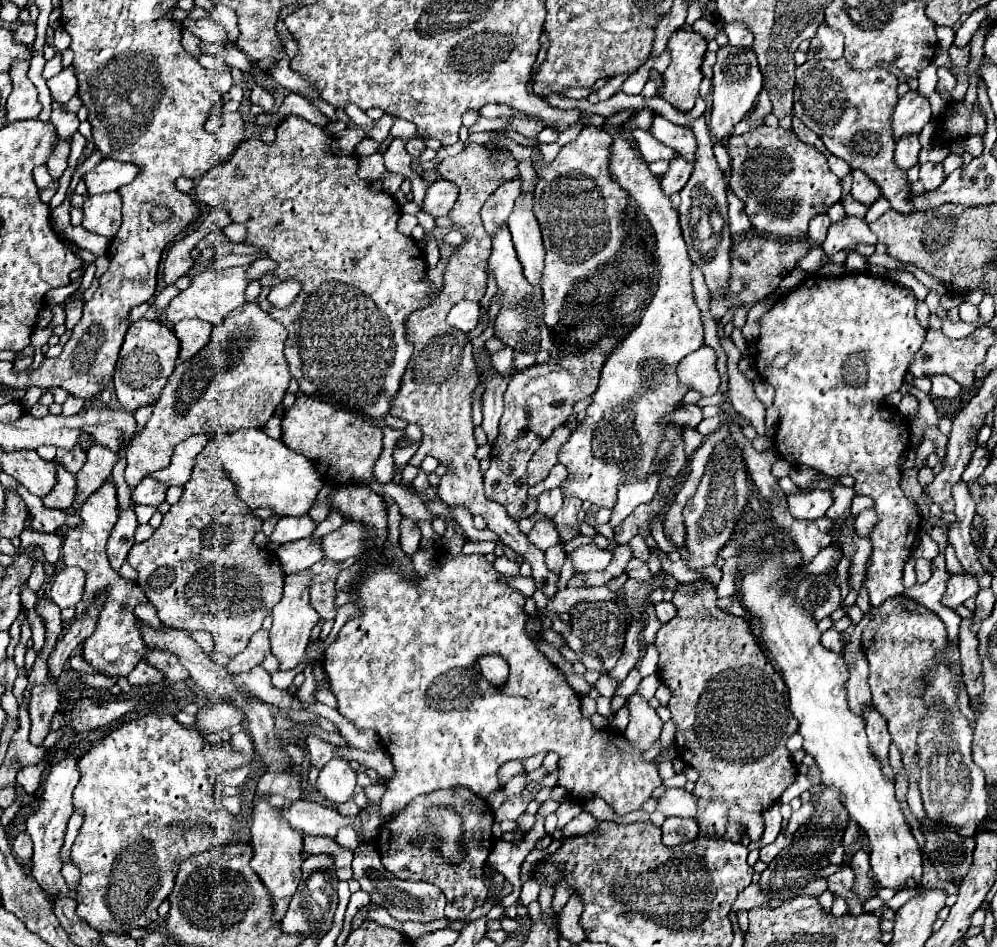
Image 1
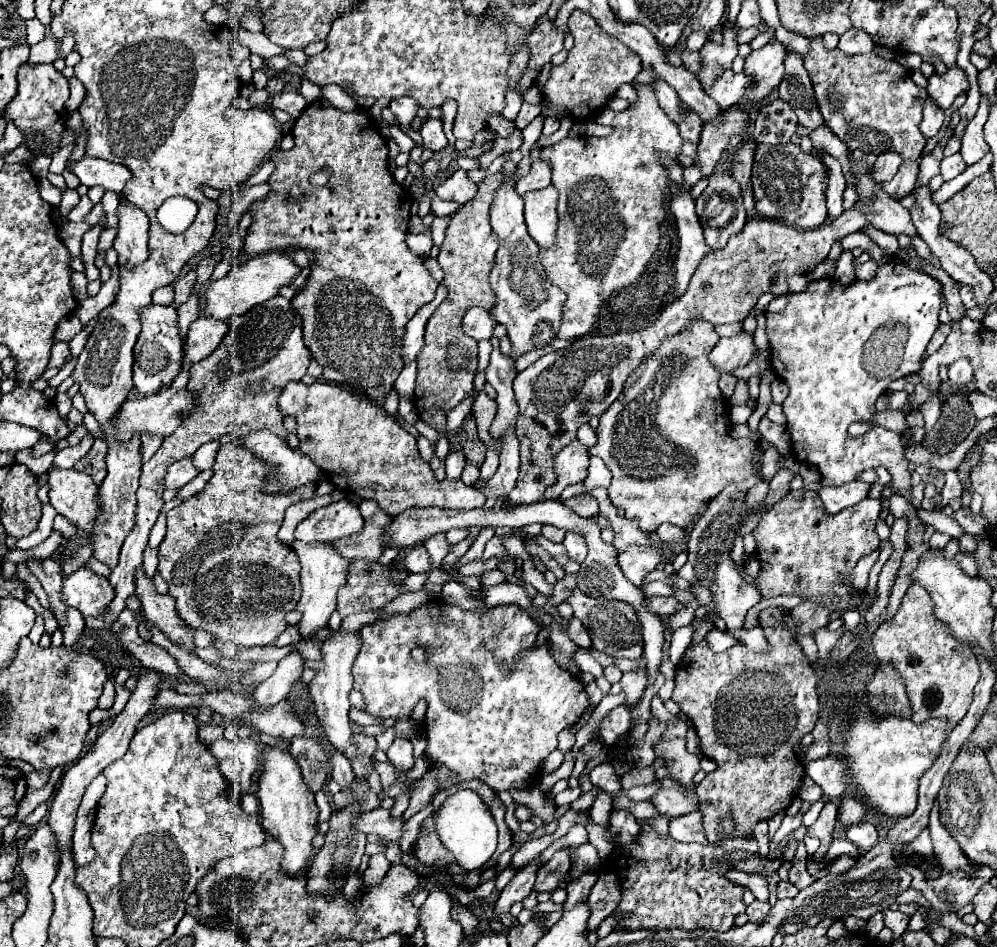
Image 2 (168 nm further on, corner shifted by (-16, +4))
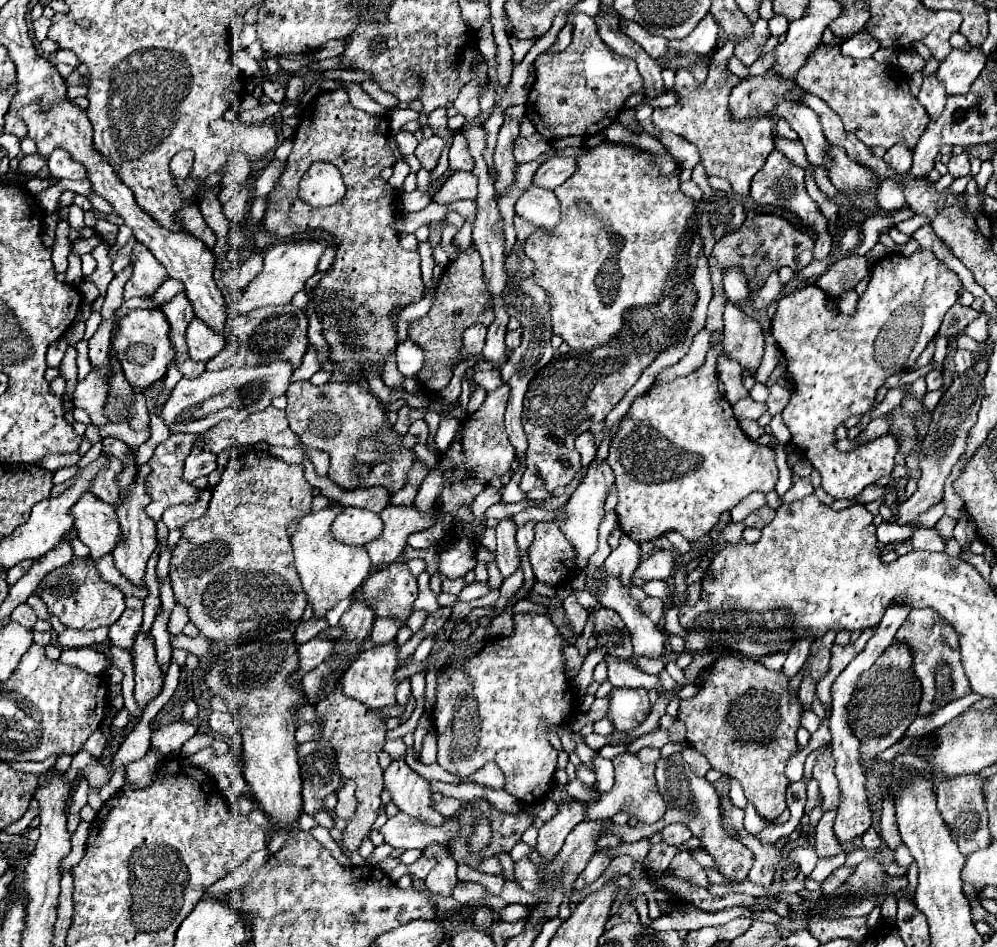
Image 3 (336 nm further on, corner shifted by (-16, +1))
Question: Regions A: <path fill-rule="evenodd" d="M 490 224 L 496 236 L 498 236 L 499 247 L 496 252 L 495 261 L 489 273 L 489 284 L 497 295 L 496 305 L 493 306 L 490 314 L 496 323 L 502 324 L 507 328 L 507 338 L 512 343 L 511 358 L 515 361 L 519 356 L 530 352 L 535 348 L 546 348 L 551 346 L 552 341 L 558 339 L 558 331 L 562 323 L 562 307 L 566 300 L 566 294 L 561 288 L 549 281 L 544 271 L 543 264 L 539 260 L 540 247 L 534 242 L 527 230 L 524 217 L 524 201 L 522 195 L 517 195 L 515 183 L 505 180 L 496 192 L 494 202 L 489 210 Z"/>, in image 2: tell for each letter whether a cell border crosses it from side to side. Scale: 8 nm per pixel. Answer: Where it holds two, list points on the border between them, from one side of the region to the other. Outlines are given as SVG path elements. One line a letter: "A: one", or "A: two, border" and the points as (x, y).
A: one

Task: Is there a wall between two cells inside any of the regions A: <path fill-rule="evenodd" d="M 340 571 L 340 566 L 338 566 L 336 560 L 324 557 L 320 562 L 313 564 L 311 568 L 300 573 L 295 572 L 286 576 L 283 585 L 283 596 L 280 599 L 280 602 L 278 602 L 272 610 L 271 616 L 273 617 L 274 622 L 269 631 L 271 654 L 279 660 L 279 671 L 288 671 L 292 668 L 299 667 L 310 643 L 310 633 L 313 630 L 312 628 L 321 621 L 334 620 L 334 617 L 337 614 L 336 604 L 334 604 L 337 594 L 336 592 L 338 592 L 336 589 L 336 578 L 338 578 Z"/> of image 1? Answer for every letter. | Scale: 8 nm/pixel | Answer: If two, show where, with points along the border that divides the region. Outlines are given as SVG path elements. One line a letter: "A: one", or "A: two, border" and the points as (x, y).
A: two, border (309, 568), (312, 578), (308, 589), (309, 601), (322, 620)

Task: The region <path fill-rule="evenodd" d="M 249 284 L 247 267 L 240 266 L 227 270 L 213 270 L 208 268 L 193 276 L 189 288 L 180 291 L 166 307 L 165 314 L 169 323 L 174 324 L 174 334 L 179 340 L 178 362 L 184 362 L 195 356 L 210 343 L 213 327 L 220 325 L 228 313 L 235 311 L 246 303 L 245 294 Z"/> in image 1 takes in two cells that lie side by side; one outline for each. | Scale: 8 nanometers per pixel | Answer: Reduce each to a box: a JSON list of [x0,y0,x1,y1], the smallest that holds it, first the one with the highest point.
[[165,266,249,327],[173,319,213,362]]

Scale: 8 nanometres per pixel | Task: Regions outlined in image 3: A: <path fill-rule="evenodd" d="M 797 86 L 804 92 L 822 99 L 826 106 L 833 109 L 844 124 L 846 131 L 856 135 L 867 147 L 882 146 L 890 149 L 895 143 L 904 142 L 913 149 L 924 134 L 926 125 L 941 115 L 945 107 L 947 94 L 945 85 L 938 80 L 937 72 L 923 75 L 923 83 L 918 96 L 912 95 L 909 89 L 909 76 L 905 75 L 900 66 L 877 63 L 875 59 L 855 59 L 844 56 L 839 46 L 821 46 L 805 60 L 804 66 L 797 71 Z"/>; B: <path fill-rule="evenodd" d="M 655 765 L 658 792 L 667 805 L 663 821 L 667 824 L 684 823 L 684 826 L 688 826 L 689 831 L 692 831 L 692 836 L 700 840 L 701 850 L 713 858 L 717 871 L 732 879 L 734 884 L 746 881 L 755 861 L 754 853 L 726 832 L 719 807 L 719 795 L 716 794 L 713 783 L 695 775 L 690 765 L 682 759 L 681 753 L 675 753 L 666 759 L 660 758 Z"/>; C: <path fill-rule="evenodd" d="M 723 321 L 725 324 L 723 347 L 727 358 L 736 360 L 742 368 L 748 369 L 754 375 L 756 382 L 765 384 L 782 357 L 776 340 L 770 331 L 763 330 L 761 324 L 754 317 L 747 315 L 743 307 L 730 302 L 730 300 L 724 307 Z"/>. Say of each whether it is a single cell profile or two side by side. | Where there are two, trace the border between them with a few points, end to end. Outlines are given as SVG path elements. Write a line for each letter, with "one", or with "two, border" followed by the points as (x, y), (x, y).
A: two, border (917, 96), (917, 100), (925, 108), (931, 119)
B: one
C: two, border (765, 331), (762, 357), (754, 374)

